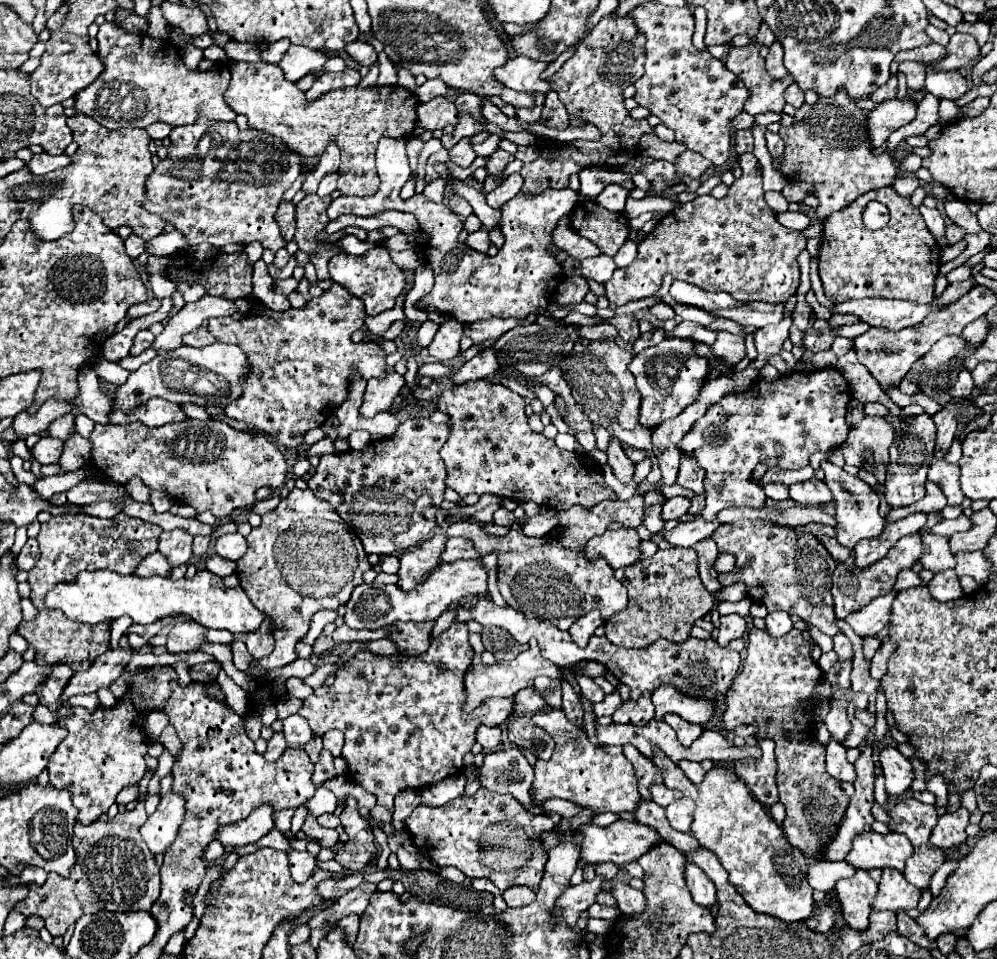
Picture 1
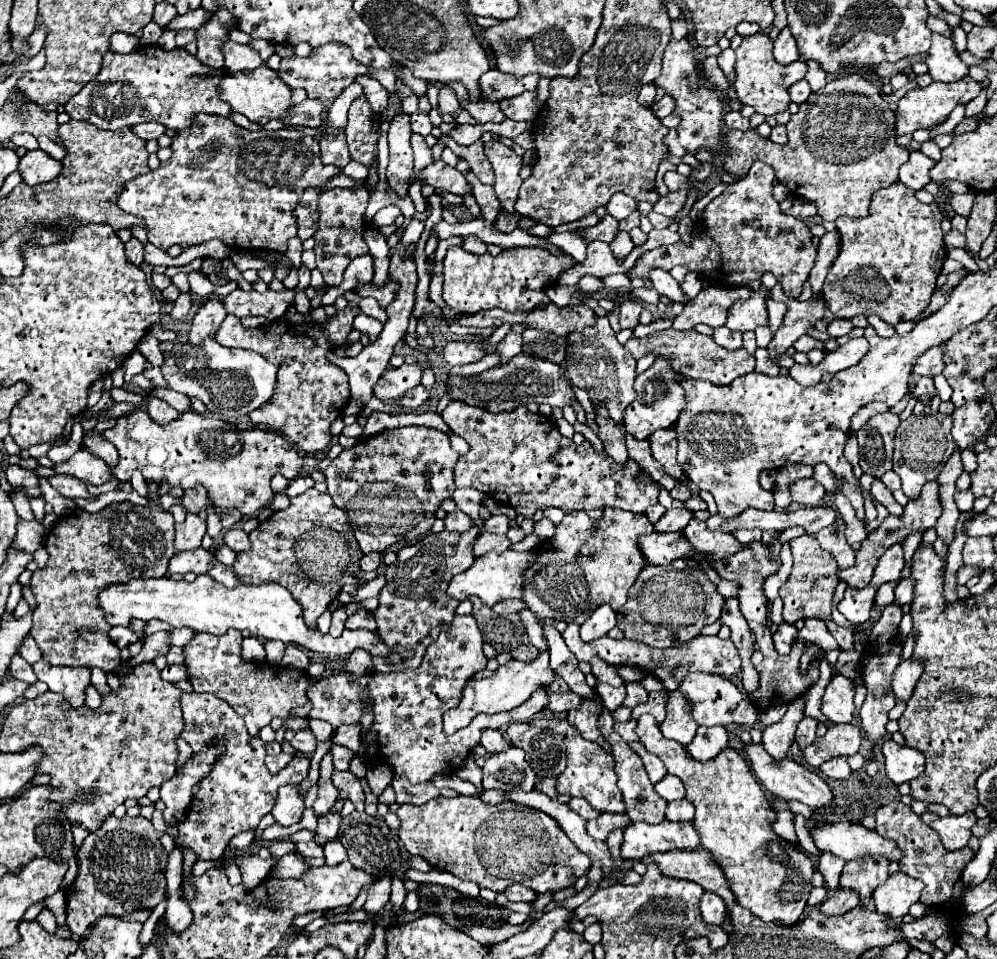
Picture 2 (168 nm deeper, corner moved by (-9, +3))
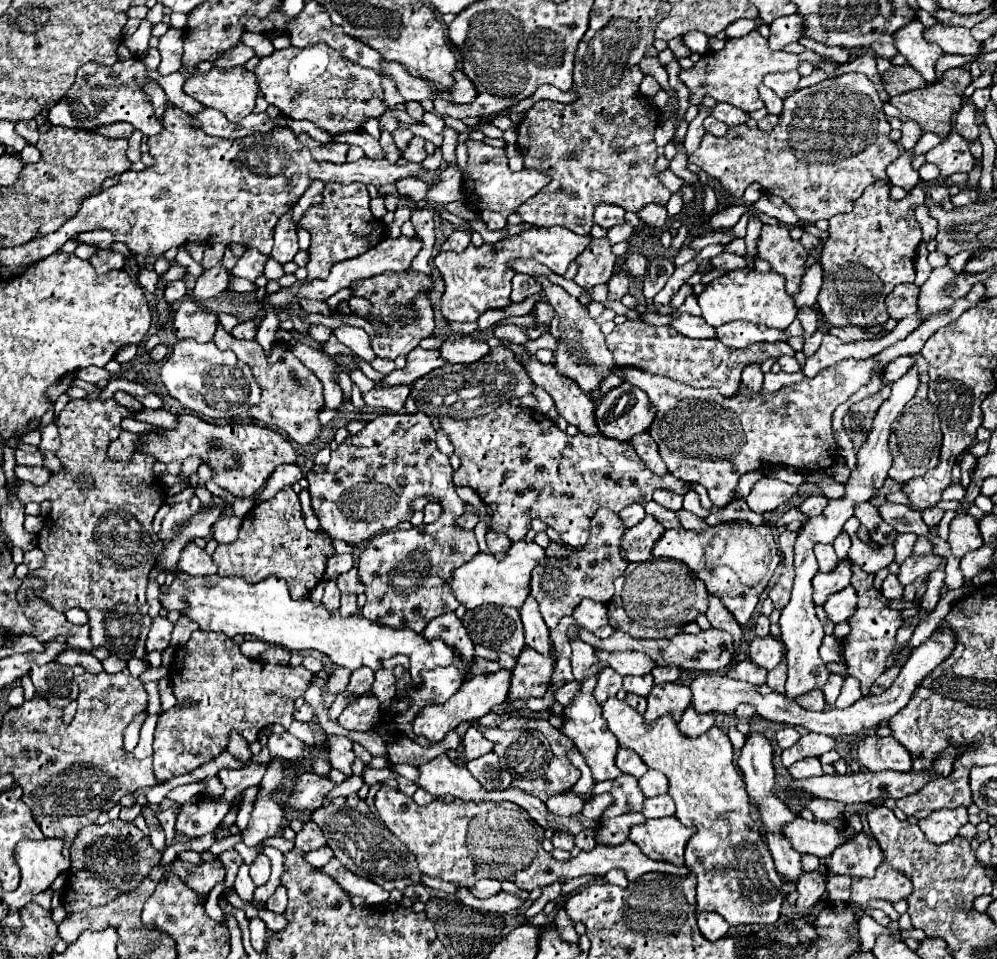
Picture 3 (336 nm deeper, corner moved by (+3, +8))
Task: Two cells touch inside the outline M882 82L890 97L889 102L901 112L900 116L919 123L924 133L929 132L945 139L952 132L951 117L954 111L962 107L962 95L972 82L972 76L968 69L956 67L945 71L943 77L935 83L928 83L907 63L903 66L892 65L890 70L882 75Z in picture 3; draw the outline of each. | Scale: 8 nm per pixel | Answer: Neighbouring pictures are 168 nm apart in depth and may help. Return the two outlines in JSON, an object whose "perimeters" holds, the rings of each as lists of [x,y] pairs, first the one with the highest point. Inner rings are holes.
{"perimeters":[[[[908,63],[903,66],[892,65],[890,70],[882,75],[882,82],[884,82],[885,91],[889,97],[926,87],[928,83]]],[[[964,67],[951,68],[945,71],[943,77],[935,83],[927,83],[926,87],[890,97],[889,102],[901,112],[900,116],[906,116],[919,123],[924,129],[924,133],[929,132],[945,139],[952,132],[951,117],[954,111],[958,111],[962,107],[962,95],[970,82],[972,82],[972,76],[968,69]]]]}

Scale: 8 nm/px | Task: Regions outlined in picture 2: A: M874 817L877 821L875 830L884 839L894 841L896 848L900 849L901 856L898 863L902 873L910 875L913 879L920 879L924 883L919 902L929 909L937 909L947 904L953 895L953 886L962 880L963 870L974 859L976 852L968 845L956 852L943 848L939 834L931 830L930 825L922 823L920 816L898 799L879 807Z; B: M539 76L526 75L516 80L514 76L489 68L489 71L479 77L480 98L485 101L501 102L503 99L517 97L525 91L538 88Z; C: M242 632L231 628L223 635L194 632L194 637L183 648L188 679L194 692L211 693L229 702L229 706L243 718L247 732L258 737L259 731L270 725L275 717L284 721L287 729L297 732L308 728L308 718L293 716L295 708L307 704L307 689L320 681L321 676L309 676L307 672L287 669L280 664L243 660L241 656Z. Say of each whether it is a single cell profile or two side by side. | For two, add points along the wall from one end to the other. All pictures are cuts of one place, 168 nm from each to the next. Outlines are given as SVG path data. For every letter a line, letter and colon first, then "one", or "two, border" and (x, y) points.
A: one
B: one
C: one

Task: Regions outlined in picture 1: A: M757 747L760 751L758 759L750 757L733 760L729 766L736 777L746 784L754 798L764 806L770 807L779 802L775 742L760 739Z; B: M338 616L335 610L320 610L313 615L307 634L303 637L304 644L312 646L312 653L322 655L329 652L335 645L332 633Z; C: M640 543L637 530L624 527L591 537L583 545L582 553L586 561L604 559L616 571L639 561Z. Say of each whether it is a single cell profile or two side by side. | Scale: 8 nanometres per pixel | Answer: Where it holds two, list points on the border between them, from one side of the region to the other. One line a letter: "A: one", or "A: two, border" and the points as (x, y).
A: one
B: two, border (333, 623), (328, 623), (321, 630), (313, 645)
C: one

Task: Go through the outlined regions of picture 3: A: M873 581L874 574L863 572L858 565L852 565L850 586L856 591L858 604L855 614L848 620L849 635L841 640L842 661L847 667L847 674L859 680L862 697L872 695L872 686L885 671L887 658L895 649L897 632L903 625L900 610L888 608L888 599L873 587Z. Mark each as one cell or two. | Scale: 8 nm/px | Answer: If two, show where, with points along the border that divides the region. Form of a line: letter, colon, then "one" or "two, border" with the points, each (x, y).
A: one

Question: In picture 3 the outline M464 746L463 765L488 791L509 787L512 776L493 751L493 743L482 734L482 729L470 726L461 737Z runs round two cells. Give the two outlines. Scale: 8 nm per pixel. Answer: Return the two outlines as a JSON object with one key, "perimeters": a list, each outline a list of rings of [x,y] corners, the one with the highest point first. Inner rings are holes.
{"perimeters":[[[[470,726],[467,733],[461,737],[462,746],[464,746],[463,762],[474,760],[479,756],[484,756],[493,751],[493,743],[487,740],[482,734],[482,729]]],[[[495,751],[463,762],[463,765],[488,791],[503,790],[511,785],[512,776],[502,765],[499,755],[496,755]]]]}

